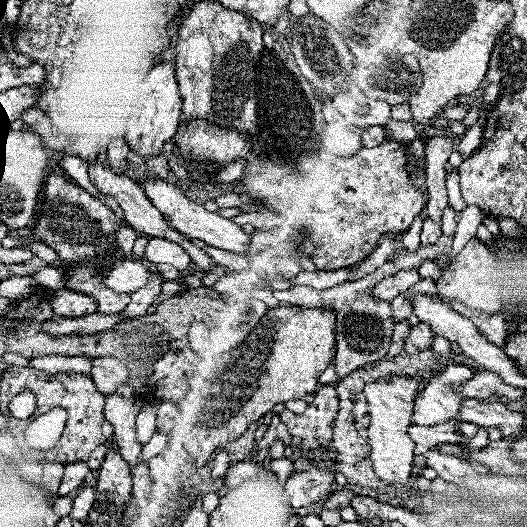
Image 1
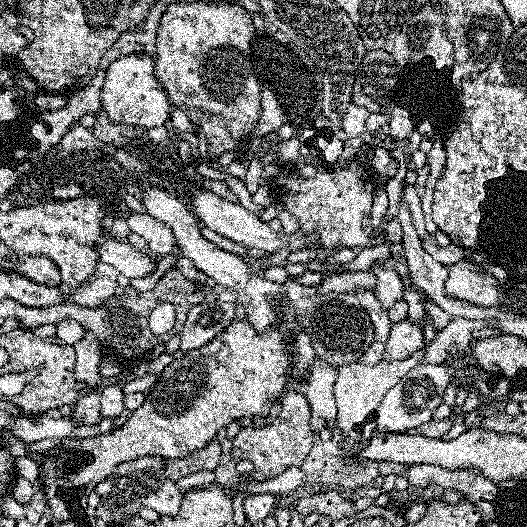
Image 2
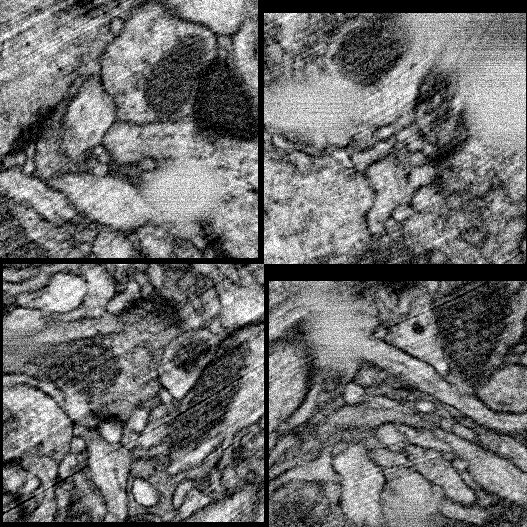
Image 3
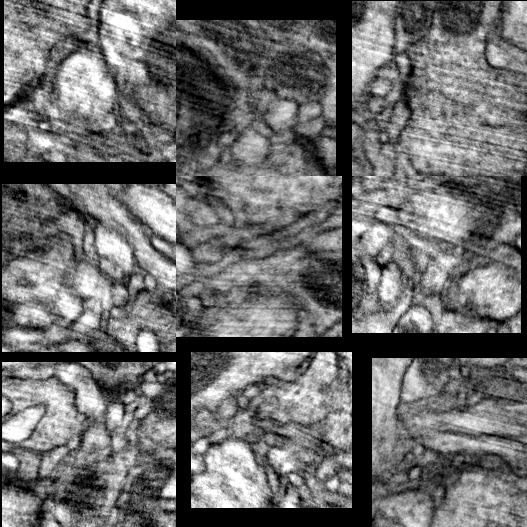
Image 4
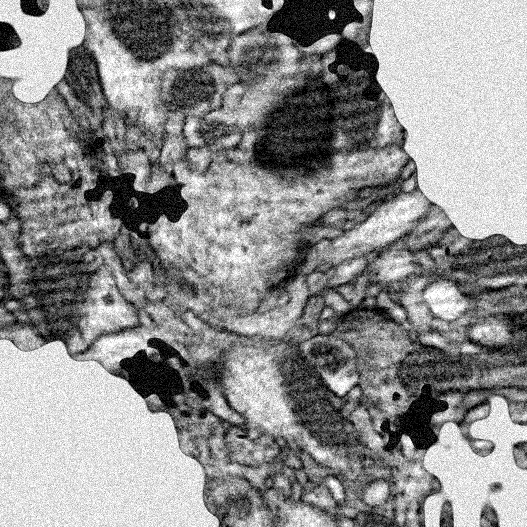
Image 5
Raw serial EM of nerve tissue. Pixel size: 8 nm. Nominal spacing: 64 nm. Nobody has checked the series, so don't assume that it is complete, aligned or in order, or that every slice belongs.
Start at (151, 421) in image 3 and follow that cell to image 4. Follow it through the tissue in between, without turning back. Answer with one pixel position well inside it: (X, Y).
(144, 410)

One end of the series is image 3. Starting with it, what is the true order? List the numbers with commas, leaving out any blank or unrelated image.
3, 5, 1, 4, 2

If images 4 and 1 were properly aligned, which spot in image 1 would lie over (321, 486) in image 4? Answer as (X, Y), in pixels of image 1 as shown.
(333, 514)

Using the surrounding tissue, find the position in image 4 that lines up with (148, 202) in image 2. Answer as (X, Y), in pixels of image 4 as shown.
(104, 218)

